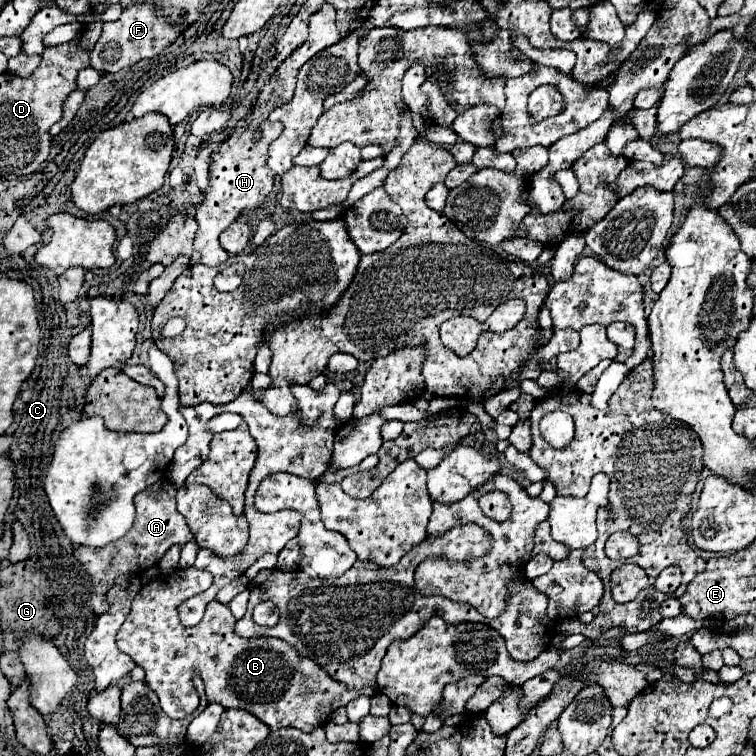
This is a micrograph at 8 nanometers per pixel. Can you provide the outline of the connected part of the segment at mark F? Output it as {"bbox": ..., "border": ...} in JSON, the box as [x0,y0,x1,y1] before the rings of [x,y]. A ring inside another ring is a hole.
{"bbox":[91,4,181,74],"border":[[[135,4],[131,8],[125,8],[117,22],[103,24],[103,34],[91,52],[91,66],[103,74],[105,72],[119,72],[121,68],[133,66],[139,60],[147,60],[147,58],[157,56],[169,44],[173,44],[179,34],[181,34],[179,28],[169,24],[165,18],[155,16],[151,4]]]}

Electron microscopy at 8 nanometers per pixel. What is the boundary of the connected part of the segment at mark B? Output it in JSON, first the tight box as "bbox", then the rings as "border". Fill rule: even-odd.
{"bbox":[117,566,377,732],"border":[[[193,566],[191,568],[179,568],[169,576],[153,578],[135,596],[131,612],[127,614],[127,620],[123,622],[123,626],[117,634],[119,650],[129,654],[133,658],[133,662],[145,670],[145,674],[147,674],[145,682],[159,696],[161,708],[167,716],[187,718],[189,714],[193,714],[197,710],[199,696],[197,696],[197,692],[193,688],[193,682],[191,682],[195,672],[199,672],[203,682],[205,682],[209,702],[217,702],[225,708],[243,708],[243,710],[255,714],[271,730],[291,726],[291,728],[299,728],[303,732],[311,732],[317,726],[327,724],[329,714],[333,710],[345,706],[349,700],[355,700],[361,694],[363,696],[375,696],[377,694],[377,688],[363,688],[363,690],[351,690],[349,692],[345,684],[339,684],[337,680],[333,680],[319,664],[315,664],[309,658],[303,658],[285,640],[279,640],[279,638],[239,638],[237,634],[233,634],[231,610],[217,600],[209,602],[207,612],[203,616],[203,622],[199,622],[197,626],[185,628],[179,622],[179,612],[177,612],[179,604],[183,604],[191,596],[197,596],[199,592],[207,590],[211,586],[211,582],[213,582],[213,576],[209,572],[197,570]]]}

